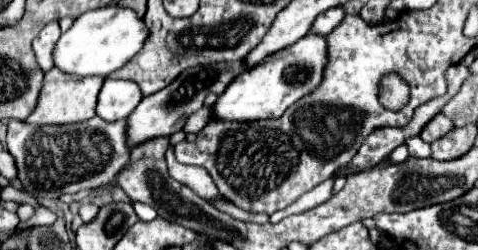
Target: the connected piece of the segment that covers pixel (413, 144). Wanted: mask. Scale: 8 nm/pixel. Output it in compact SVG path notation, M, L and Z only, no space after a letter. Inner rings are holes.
M419 135L407 137L407 139L405 139L405 145L407 145L407 149L409 149L409 155L413 155L413 157L429 157L429 155L431 155L429 143L425 143Z

